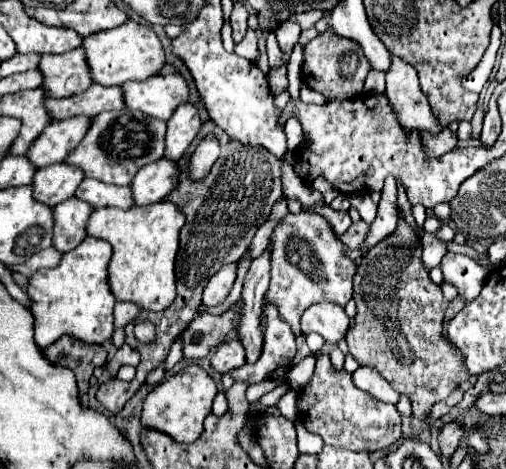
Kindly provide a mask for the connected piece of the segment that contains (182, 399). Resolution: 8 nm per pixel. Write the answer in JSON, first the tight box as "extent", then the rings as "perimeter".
{"extent":[141,363,217,443],"perimeter":[[[193,363],[183,373],[175,373],[173,377],[155,385],[149,391],[143,403],[141,423],[143,427],[169,433],[169,437],[173,437],[179,443],[193,443],[203,431],[203,419],[211,413],[211,403],[215,395],[217,385],[211,379],[211,375],[203,367]]]}

